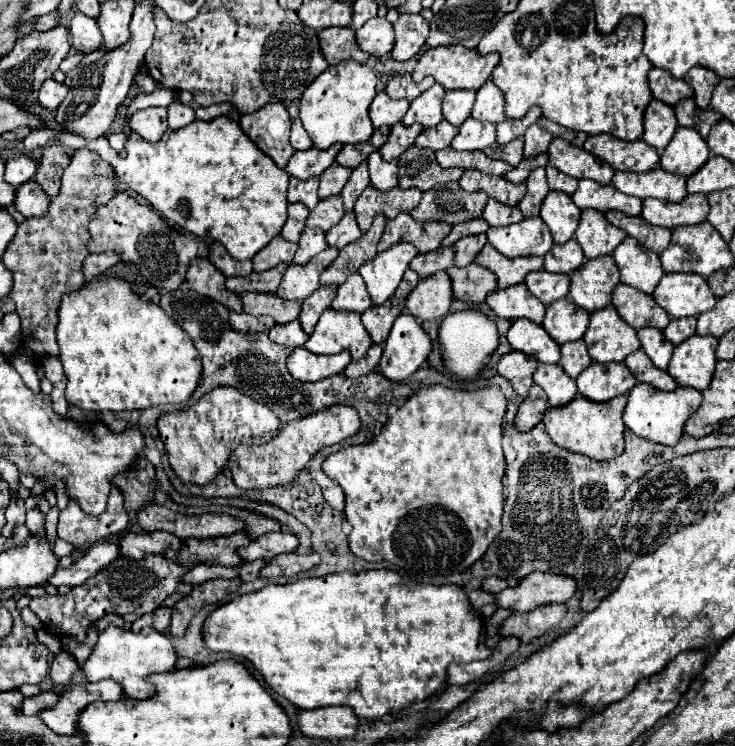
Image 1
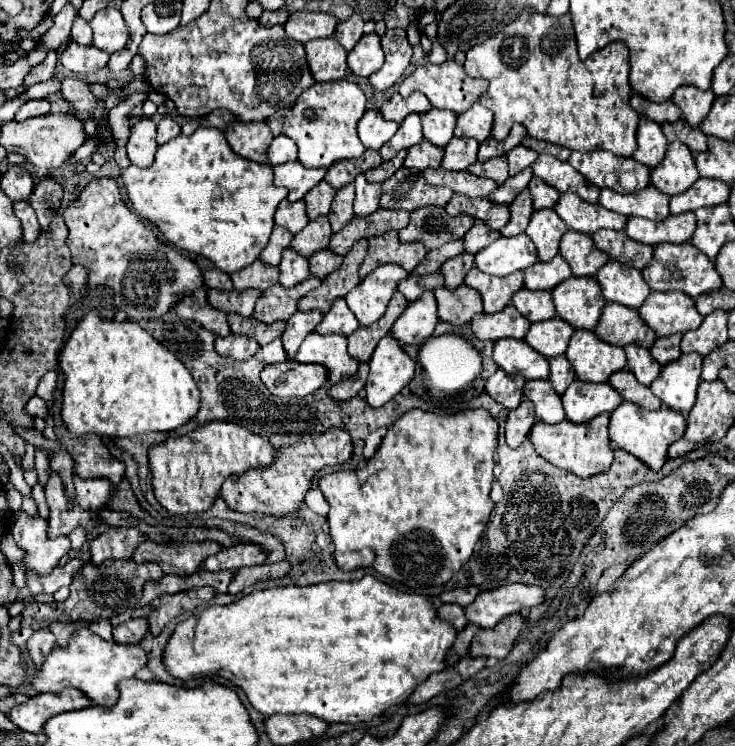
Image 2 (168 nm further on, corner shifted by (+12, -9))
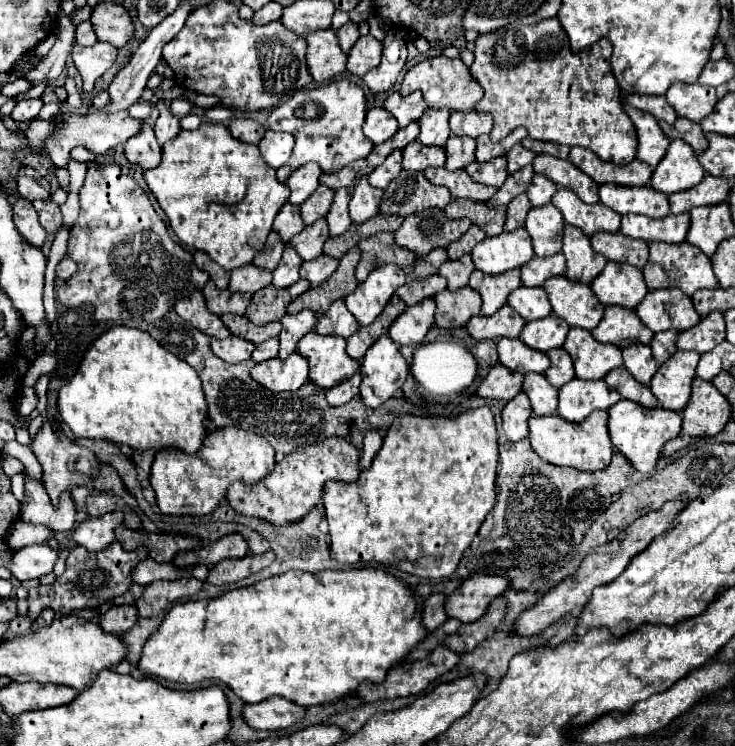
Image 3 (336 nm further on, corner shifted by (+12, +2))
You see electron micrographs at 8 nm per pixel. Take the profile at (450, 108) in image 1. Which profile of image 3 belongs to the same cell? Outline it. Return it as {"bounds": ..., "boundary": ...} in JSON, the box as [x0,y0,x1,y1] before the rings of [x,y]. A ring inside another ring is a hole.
{"bounds":[418,109,450,147],"boundary":[[[426,109],[424,115],[420,117],[420,137],[418,141],[422,145],[438,145],[444,147],[448,137],[450,137],[450,127],[448,127],[448,109]]]}

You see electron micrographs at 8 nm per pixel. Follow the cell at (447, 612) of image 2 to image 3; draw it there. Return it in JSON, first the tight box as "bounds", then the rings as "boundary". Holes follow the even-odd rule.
{"bounds":[420,593,446,631],"boundary":[[[432,593],[424,599],[420,623],[424,625],[426,631],[434,631],[438,625],[442,625],[446,619],[444,613],[444,595],[442,593]]]}

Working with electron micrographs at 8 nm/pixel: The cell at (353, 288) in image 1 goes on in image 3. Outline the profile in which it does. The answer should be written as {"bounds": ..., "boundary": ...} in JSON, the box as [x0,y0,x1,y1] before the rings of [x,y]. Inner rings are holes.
{"bounds":[316,299,358,339],"boundary":[[[342,299],[334,301],[330,309],[318,317],[318,323],[316,323],[316,333],[320,335],[338,335],[348,339],[356,331],[358,331],[356,319],[348,313]]]}

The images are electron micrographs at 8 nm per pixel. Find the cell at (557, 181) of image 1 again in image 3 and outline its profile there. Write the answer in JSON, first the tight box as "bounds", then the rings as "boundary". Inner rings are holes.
{"bounds":[528,175,556,207],"boundary":[[[534,175],[532,185],[528,187],[528,199],[532,203],[532,207],[542,207],[548,205],[552,195],[556,193],[556,185],[552,185],[552,181],[548,181],[544,175]]]}

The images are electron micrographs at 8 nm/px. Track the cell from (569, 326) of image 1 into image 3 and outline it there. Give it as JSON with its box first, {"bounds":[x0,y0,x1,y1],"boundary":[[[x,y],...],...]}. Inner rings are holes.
{"bounds":[520,315,570,351],"boundary":[[[550,315],[546,319],[536,319],[532,323],[526,323],[520,339],[538,351],[550,351],[556,347],[562,347],[566,341],[566,335],[570,331],[570,325],[566,321],[560,321],[556,315]]]}

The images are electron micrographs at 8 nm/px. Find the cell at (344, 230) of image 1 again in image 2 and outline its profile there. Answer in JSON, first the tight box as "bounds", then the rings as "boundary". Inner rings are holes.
{"bounds":[310,248,342,278],"boundary":[[[324,248],[322,252],[316,252],[310,256],[310,272],[318,278],[328,276],[332,270],[336,270],[342,264],[342,256],[330,252],[330,248]]]}

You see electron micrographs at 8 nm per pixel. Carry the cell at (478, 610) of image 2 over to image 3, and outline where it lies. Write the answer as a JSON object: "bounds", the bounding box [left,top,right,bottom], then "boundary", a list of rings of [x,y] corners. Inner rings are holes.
{"bounds":[444,573,508,623],"boundary":[[[474,573],[466,577],[452,595],[446,595],[444,611],[448,617],[462,623],[478,621],[484,615],[484,609],[488,609],[490,601],[502,595],[506,589],[508,581],[504,577]]]}

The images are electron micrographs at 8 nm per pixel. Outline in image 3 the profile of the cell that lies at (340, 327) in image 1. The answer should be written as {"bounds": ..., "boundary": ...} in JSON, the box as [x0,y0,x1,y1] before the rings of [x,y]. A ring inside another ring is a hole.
{"bounds":[298,333,360,389],"boundary":[[[308,333],[298,343],[298,353],[308,361],[310,381],[322,389],[336,387],[360,371],[360,363],[346,353],[346,341],[340,337],[320,337]]]}

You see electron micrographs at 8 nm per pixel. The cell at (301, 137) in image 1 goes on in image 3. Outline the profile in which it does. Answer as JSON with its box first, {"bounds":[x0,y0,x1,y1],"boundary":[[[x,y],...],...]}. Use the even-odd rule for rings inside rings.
{"bounds":[258,131,294,169],"boundary":[[[266,131],[266,135],[262,137],[262,141],[258,143],[262,157],[266,159],[266,163],[274,169],[282,167],[288,157],[292,155],[292,147],[294,147],[294,137],[288,133],[276,133],[276,131]]]}

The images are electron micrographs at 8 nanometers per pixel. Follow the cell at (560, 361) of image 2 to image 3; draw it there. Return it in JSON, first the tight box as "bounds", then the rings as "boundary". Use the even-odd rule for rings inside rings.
{"bounds":[546,349,574,389],"boundary":[[[552,349],[546,353],[550,357],[550,367],[546,371],[546,379],[560,389],[562,385],[566,385],[568,381],[574,379],[574,369],[572,369],[572,359],[568,357],[568,353],[564,349]]]}

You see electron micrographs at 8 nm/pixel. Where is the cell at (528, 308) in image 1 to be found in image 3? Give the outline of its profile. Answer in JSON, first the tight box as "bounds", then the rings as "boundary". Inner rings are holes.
{"bounds":[466,305,526,341],"boundary":[[[504,305],[504,309],[500,309],[500,313],[494,313],[492,317],[482,317],[482,315],[472,317],[472,321],[468,321],[466,325],[466,331],[474,341],[484,341],[484,339],[496,341],[498,337],[516,339],[524,323],[526,321],[510,305]]]}

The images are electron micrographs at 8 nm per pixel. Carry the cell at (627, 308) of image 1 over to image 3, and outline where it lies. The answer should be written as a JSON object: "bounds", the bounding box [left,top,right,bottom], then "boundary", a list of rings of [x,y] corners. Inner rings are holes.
{"bounds":[590,305,652,349],"boundary":[[[620,305],[608,307],[604,311],[604,317],[596,329],[590,331],[592,337],[600,343],[616,345],[618,349],[624,349],[624,345],[630,345],[632,341],[638,343],[650,343],[652,331],[646,329],[642,321],[638,321],[636,313],[630,309],[620,309]]]}

